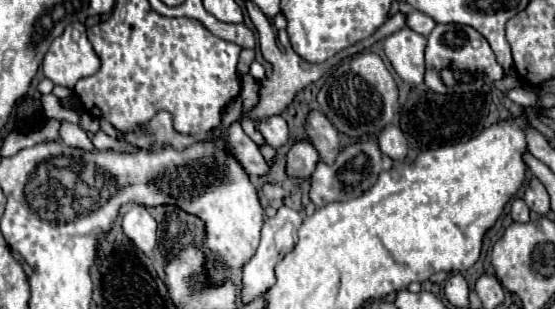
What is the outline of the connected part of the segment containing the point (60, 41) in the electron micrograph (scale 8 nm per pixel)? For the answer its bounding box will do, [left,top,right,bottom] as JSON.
[43,23,99,87]

